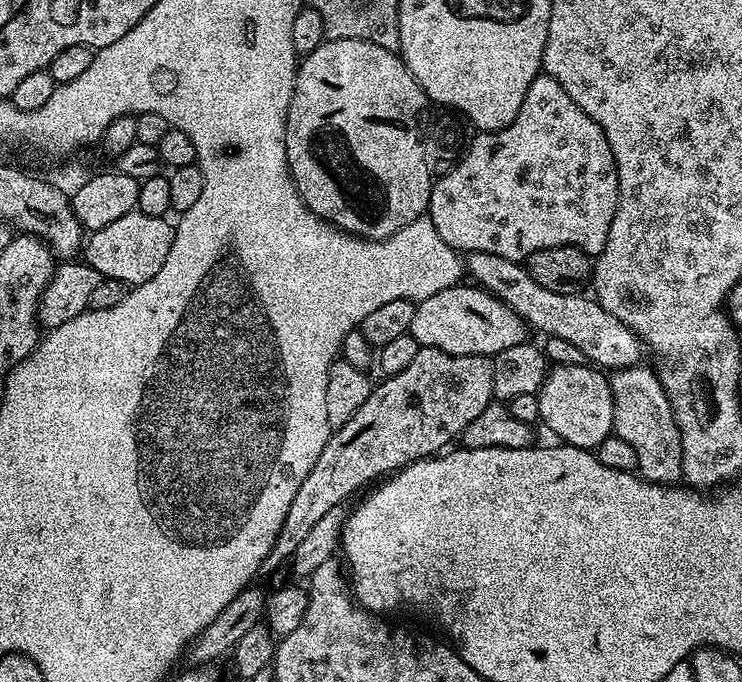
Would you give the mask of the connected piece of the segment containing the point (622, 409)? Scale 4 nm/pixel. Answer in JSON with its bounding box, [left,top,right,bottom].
[608,366,683,485]

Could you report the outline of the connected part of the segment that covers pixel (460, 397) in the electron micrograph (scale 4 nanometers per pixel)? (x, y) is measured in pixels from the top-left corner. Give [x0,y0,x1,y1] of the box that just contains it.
[256,347,494,581]

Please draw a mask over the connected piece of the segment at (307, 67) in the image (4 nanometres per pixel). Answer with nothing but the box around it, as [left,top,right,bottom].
[286,40,434,240]

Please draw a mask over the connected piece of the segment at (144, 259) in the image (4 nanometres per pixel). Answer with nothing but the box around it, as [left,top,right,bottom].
[82,210,174,286]

